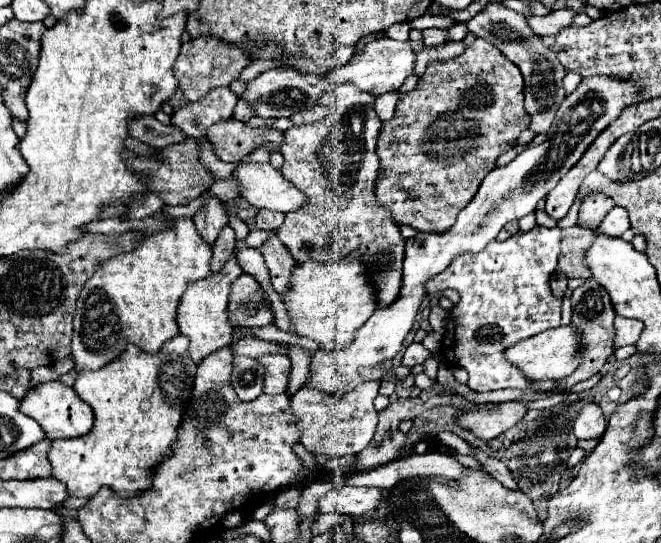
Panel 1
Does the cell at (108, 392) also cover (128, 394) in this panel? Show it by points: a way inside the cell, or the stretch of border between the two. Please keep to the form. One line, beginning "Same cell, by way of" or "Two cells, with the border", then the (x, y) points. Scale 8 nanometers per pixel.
Same cell, by way of (110, 393), (117, 406)

